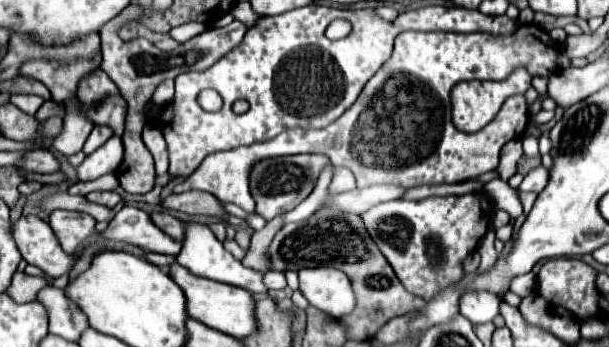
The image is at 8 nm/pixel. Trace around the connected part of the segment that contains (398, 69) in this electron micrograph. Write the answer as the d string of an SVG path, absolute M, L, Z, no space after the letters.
M520 25L512 35L488 35L488 33L424 33L424 31L404 31L396 37L392 57L378 69L378 73L366 83L356 103L338 117L326 129L290 129L282 135L254 143L248 147L238 147L232 151L208 155L200 167L174 187L174 193L184 193L190 189L208 191L222 203L234 203L246 213L254 211L254 199L248 189L248 173L256 161L268 157L280 157L290 153L322 153L336 167L348 167L356 175L358 187L368 187L376 183L418 187L418 185L440 185L440 183L462 183L476 175L494 171L498 167L498 155L504 143L522 135L528 125L528 105L522 95L514 97L514 115L498 115L484 129L476 133L462 133L454 127L450 119L450 89L468 79L494 79L504 81L514 67L524 67L532 77L550 77L558 69L558 45L550 35L538 25Z

